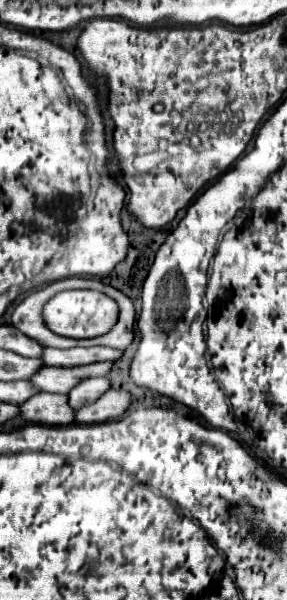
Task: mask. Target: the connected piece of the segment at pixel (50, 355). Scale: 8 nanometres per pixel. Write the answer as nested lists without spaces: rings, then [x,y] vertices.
[[[74,347],[74,349],[44,349],[42,361],[44,365],[52,367],[76,367],[76,365],[90,365],[96,361],[118,361],[122,351],[110,347]]]

